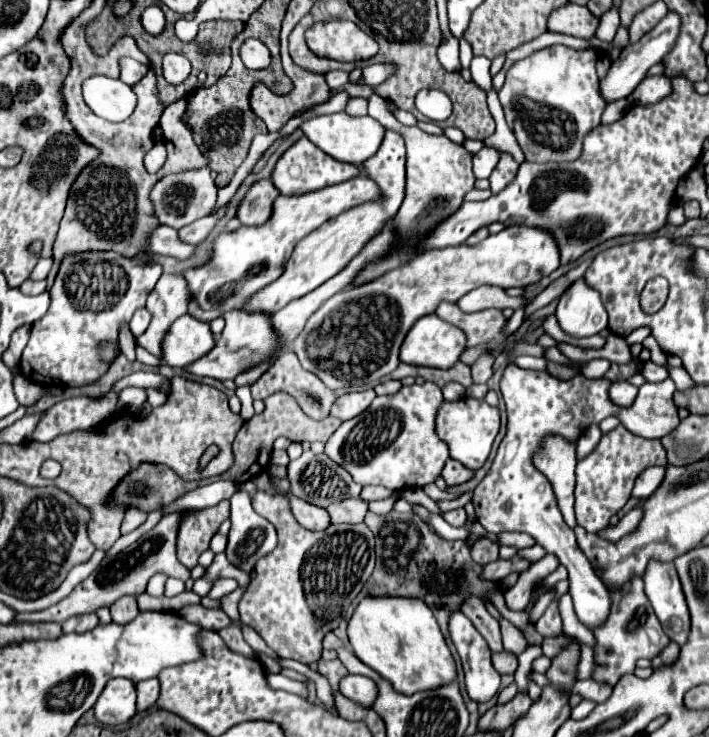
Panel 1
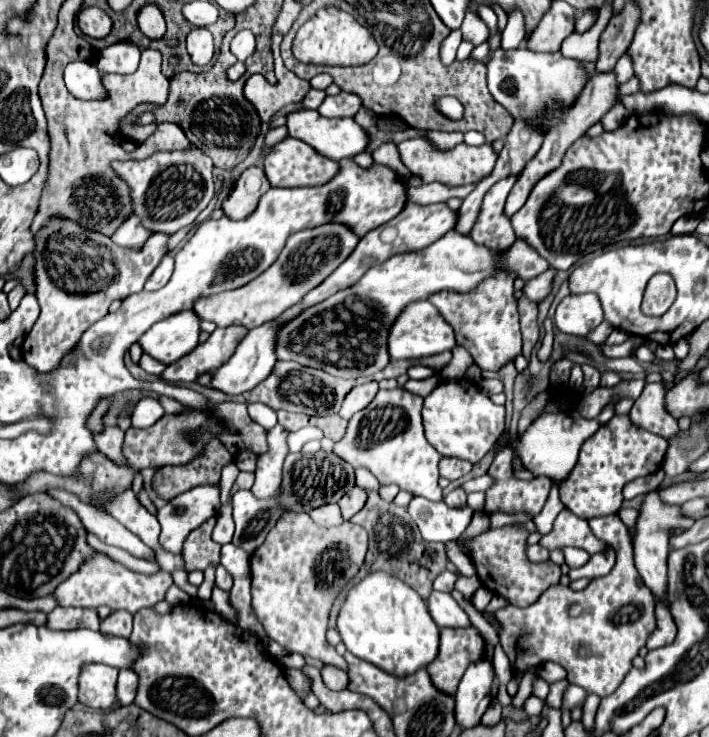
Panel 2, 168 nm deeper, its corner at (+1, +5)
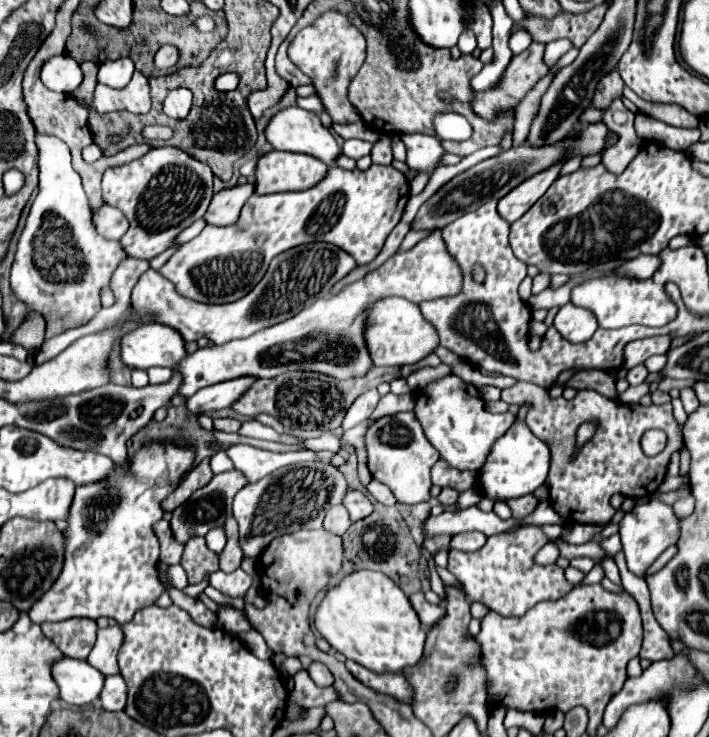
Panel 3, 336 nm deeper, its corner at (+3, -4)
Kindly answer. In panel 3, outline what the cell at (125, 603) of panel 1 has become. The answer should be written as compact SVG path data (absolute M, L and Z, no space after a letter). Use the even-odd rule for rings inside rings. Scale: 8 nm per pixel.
M110 626L110 628L102 628L98 630L98 640L92 648L92 652L88 654L88 662L98 668L104 676L110 674L118 674L118 662L116 662L116 654L122 646L122 630L120 626Z

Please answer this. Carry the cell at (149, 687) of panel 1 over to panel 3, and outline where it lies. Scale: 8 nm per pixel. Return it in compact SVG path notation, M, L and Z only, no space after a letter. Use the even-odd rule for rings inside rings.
M114 674L114 676L106 676L104 680L104 688L98 696L98 702L104 710L110 710L110 712L116 712L116 710L124 710L126 706L126 694L128 694L128 688L124 684L124 678L120 674Z

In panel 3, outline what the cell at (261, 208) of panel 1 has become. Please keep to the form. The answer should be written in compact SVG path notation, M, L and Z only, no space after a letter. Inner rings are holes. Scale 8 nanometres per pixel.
M238 184L234 188L224 188L212 196L212 202L206 210L206 224L228 226L234 224L240 216L244 202L254 194L252 184Z

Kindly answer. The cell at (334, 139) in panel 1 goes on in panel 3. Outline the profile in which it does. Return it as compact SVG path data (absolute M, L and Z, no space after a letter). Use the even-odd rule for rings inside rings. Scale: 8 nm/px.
M288 106L288 108L280 110L278 114L274 114L270 118L264 134L266 134L266 140L272 148L290 150L290 152L298 152L298 154L310 154L310 156L322 160L326 166L332 166L336 156L340 154L340 148L338 148L332 132L328 132L328 128L322 124L320 114L302 110L298 106Z

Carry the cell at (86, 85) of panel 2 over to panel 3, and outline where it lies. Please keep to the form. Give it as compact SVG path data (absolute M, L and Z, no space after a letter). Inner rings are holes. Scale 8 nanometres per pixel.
M62 54L62 56L52 56L50 60L46 60L46 64L40 70L40 78L46 88L70 94L72 90L80 86L82 70L72 56Z

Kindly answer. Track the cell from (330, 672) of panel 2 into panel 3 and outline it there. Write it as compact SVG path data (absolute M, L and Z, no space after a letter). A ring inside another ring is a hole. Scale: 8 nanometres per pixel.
M312 662L308 666L308 674L318 686L332 686L332 682L334 682L334 676L330 674L330 670L322 662Z

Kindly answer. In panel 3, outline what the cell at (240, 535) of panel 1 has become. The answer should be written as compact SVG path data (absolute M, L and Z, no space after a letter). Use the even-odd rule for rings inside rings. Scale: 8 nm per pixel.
M324 462L284 466L258 482L244 486L234 498L234 518L240 526L240 548L244 550L244 556L256 558L270 544L270 540L280 534L294 532L300 528L322 528L322 520L330 508L330 502L342 502L344 494L344 474Z

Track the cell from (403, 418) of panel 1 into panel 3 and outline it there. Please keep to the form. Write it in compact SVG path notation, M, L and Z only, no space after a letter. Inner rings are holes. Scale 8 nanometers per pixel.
M400 412L376 420L366 434L368 468L374 478L384 482L402 504L418 504L430 498L430 468L440 458L438 450L428 444L414 412Z

